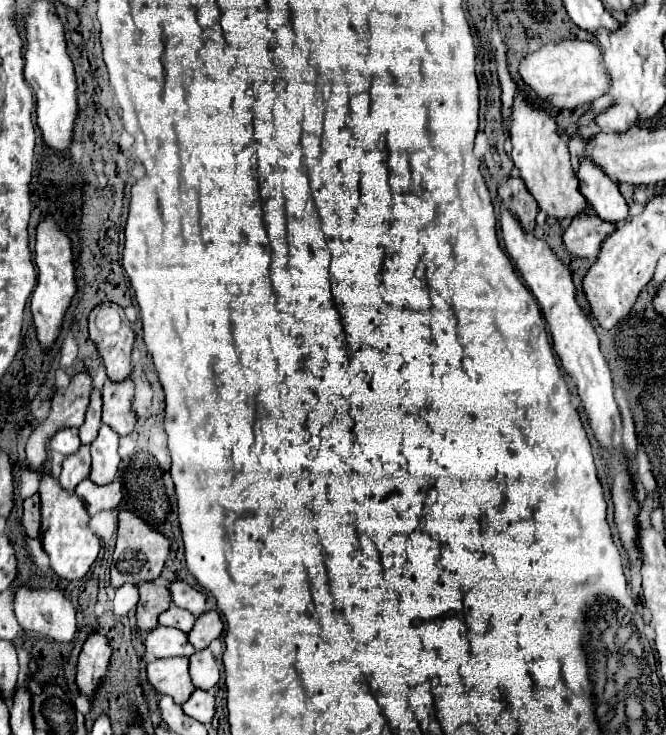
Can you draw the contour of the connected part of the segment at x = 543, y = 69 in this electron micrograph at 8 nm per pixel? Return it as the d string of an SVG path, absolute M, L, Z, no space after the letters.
M563 39L547 43L521 61L519 75L539 99L555 105L557 109L573 109L591 103L609 89L609 73L601 63L601 47L593 41Z

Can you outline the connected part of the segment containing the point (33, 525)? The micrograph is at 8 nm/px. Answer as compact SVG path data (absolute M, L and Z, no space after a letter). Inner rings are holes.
M33 495L23 501L23 515L21 515L23 531L29 539L39 539L41 533L41 509L39 509L39 495Z

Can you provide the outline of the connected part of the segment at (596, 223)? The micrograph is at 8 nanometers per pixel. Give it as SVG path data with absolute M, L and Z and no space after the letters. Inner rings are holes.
M587 211L583 213L583 217L573 217L569 229L563 235L563 243L575 257L597 259L601 243L607 239L609 233L615 231L615 227L615 223L601 221L593 211Z

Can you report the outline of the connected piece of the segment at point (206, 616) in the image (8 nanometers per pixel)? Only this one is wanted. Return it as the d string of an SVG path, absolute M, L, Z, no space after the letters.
M207 611L195 621L195 627L191 629L189 639L191 639L191 645L197 651L201 651L201 649L207 649L209 643L213 639L217 639L221 633L223 633L223 621L221 621L219 613L217 611Z

